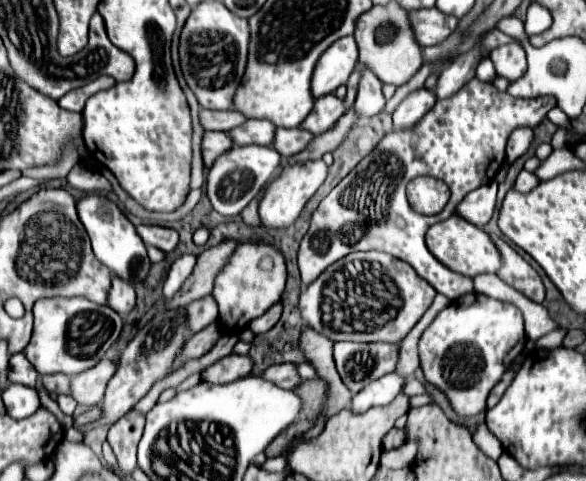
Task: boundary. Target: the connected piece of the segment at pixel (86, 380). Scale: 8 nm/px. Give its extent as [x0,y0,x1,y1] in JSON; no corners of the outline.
[72,357,118,407]

